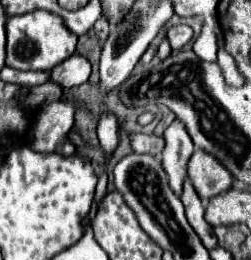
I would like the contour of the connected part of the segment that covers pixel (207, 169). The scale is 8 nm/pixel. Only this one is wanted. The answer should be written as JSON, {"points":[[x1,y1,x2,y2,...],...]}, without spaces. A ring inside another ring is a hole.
{"points":[[195,150,187,166,189,178,203,202,231,188,233,176,227,172,227,168,223,168,223,164,219,164,219,160,215,160,215,156,203,150]]}

